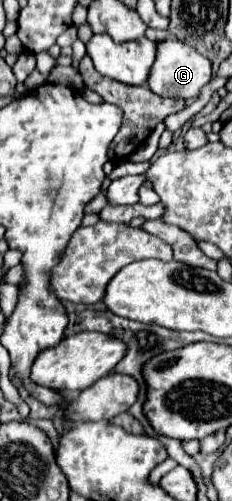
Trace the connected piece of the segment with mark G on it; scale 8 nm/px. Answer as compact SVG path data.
M165 39L157 43L157 57L155 63L149 69L147 85L153 93L161 97L183 97L183 99L195 99L199 97L201 89L211 81L213 71L211 71L211 61L201 55L197 49L177 41L177 39Z

